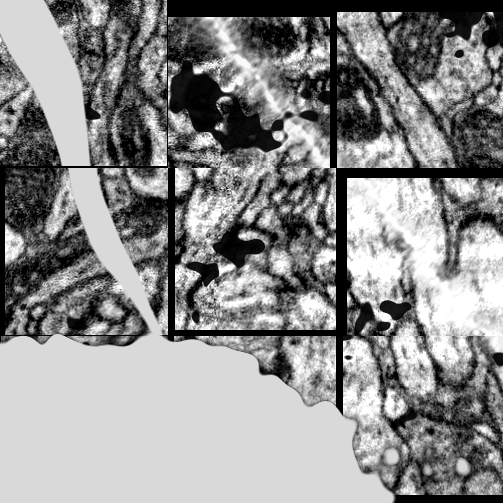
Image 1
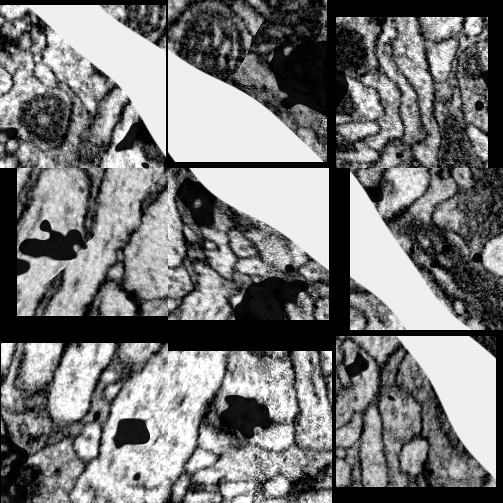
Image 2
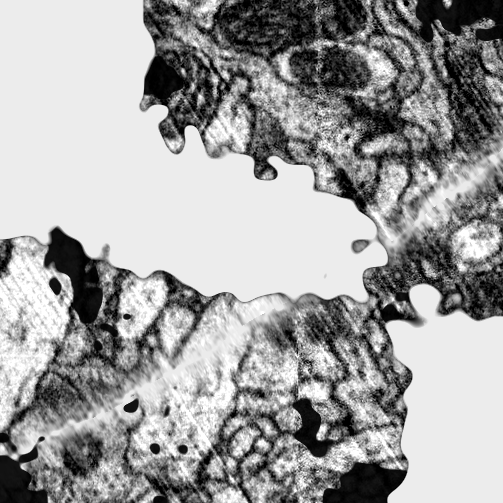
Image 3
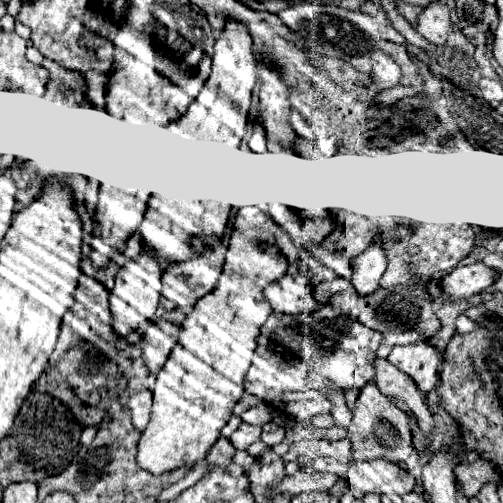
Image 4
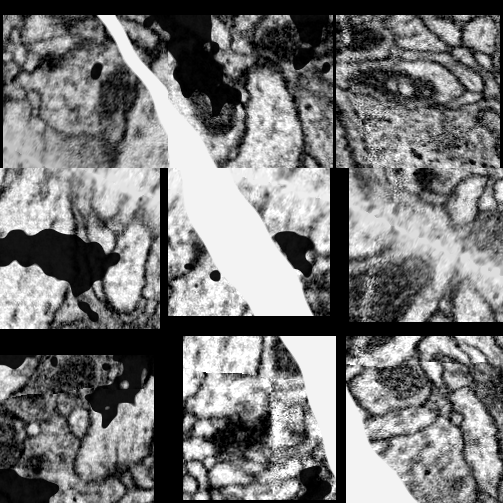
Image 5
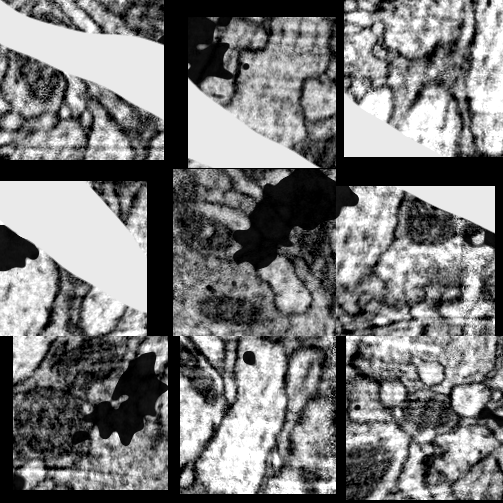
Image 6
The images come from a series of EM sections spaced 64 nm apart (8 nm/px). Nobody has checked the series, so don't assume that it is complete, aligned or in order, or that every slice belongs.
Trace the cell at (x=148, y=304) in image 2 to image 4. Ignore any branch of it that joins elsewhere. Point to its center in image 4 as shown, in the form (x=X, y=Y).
(x=157, y=339)

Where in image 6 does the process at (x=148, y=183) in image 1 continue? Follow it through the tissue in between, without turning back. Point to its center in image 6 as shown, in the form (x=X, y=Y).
(x=392, y=393)

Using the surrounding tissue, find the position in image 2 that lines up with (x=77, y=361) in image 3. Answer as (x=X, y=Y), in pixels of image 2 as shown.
(x=18, y=395)

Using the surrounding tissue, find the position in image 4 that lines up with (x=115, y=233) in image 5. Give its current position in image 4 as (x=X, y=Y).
(x=130, y=241)

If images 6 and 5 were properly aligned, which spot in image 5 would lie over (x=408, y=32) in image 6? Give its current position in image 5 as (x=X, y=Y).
(x=63, y=100)

